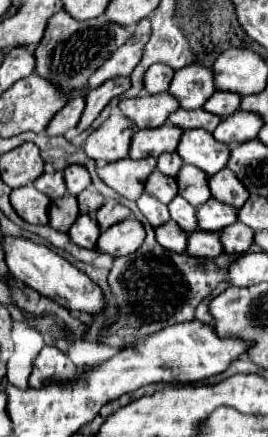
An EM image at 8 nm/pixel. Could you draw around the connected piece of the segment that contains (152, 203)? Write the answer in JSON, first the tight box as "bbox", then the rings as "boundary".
{"bbox":[136,193,170,227],"boundary":[[[144,193],[136,203],[138,203],[138,209],[142,211],[142,215],[150,221],[150,225],[158,227],[158,225],[164,225],[166,221],[170,221],[168,207],[162,205],[158,199],[150,197],[148,193]]]}

